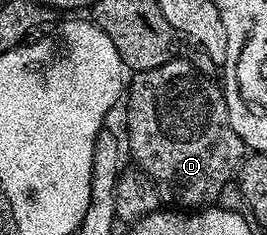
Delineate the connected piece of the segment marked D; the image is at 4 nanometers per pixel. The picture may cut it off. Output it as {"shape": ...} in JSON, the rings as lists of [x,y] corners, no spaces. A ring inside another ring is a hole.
{"shape":[[[176,58],[165,62],[165,66],[157,66],[153,70],[134,73],[129,80],[129,91],[125,96],[125,104],[126,100],[128,132],[127,138],[125,136],[125,144],[128,149],[131,147],[131,154],[129,150],[129,156],[132,156],[132,158],[139,163],[136,165],[138,165],[141,171],[159,187],[160,197],[162,197],[164,201],[179,200],[178,207],[183,210],[202,210],[208,206],[214,205],[216,201],[218,201],[215,199],[217,199],[219,195],[222,197],[227,191],[227,185],[236,179],[239,167],[243,165],[244,159],[249,152],[229,122],[229,110],[227,109],[227,103],[223,97],[222,87],[220,87],[214,79],[207,79],[202,76],[191,64],[190,59],[183,58],[182,60],[182,58]]]}

